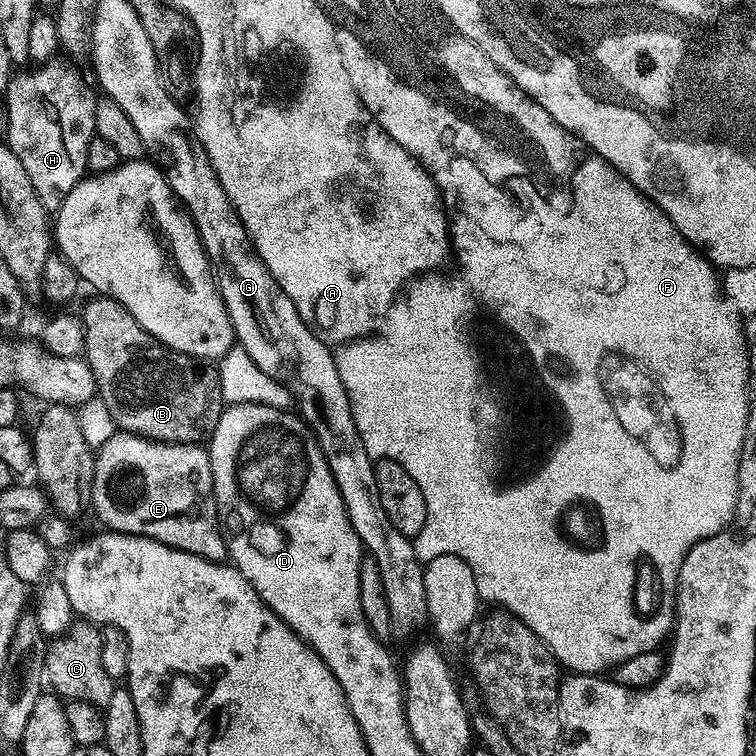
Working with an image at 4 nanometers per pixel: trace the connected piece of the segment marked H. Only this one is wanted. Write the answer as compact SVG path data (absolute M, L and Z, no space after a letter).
M52 58L41 63L33 72L20 70L8 83L6 99L8 99L8 137L6 143L11 152L16 155L18 162L26 174L30 174L30 186L38 194L38 198L45 208L55 210L62 201L78 186L78 182L85 179L88 167L86 166L86 146L90 146L92 137L97 135L95 130L95 104L98 96L93 85L84 81L84 76L72 64L67 64L61 58Z

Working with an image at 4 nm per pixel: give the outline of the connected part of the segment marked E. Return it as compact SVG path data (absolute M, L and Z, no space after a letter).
M116 431L95 453L96 469L92 479L92 503L96 516L105 529L145 536L171 548L224 562L229 559L228 542L224 539L220 515L216 513L212 467L207 451L199 444L160 444L132 432Z

